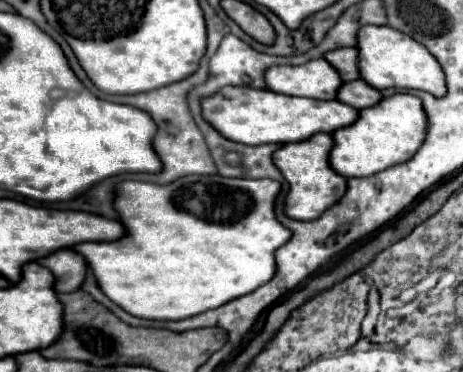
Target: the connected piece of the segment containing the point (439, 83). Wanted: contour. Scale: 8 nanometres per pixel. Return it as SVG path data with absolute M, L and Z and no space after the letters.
M362 26L358 32L358 68L362 70L362 80L366 84L384 88L410 88L424 90L432 96L446 94L446 80L440 64L434 56L414 38L390 28L390 26Z

